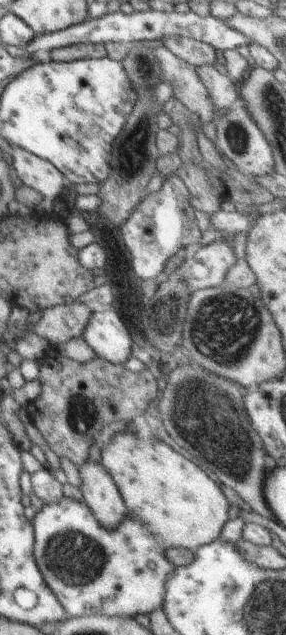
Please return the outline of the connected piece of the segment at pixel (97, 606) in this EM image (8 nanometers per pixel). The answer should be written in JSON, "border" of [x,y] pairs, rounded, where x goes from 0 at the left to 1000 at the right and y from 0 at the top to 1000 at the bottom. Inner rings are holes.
{"border":[[[210,783],[196,792],[161,792],[133,806],[105,806],[119,835],[119,880],[154,907],[154,915],[196,937],[224,937],[203,943],[238,969],[287,972],[315,959],[329,965],[371,965],[378,972],[448,972],[524,969],[545,959],[570,959],[580,915],[615,891],[580,880],[580,861],[538,843],[524,830],[490,824],[483,817],[441,811],[406,836],[357,836],[343,817],[315,805],[294,789],[266,789],[245,783]]]}

